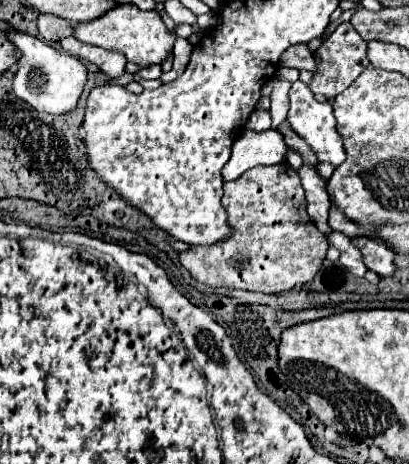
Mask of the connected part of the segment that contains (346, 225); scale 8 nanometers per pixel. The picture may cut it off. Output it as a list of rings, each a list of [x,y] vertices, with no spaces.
[[[331,206],[331,210],[329,210],[329,226],[331,226],[333,230],[345,232],[349,238],[351,238],[351,236],[363,236],[363,234],[369,236],[369,238],[375,238],[369,228],[359,228],[359,226],[355,226],[343,212],[339,212],[339,210],[333,208],[333,206]]]

